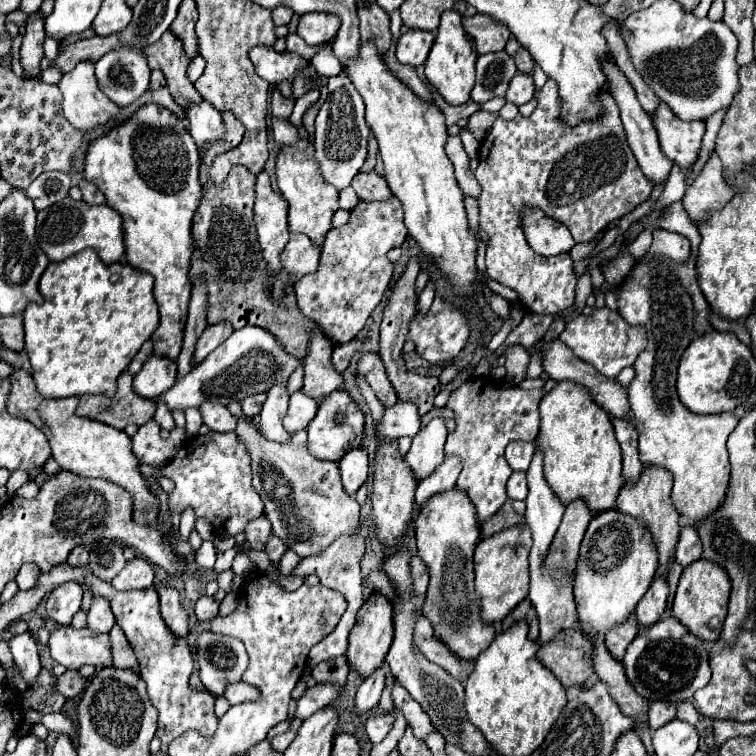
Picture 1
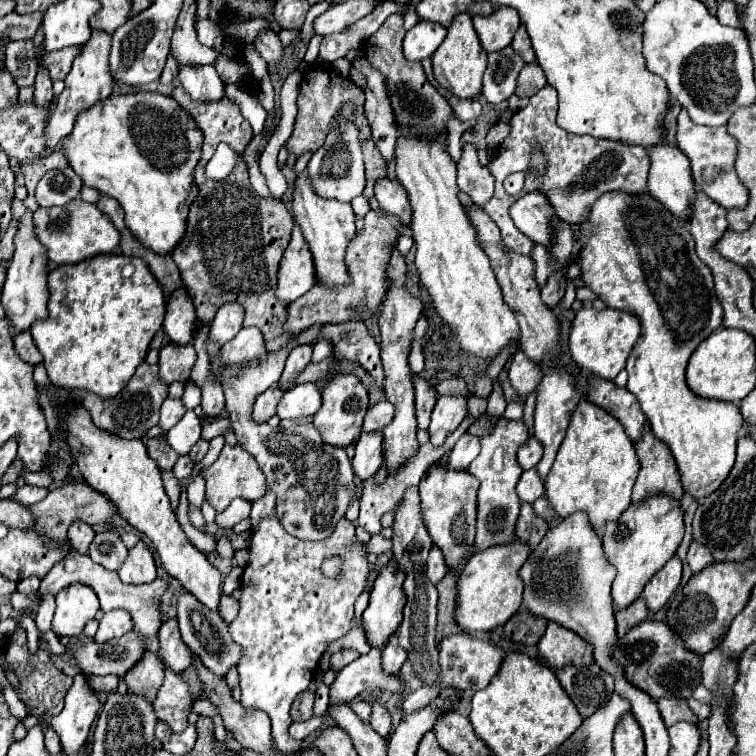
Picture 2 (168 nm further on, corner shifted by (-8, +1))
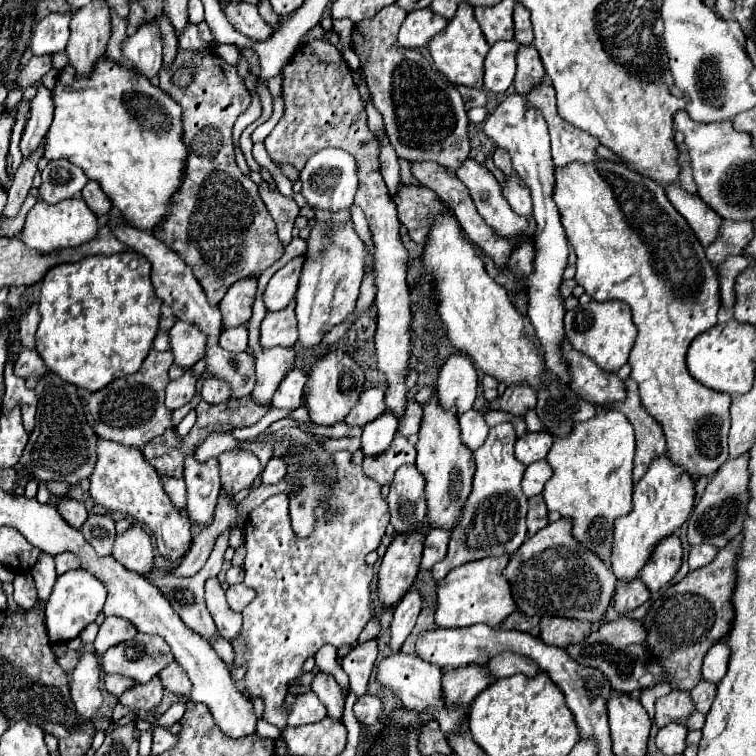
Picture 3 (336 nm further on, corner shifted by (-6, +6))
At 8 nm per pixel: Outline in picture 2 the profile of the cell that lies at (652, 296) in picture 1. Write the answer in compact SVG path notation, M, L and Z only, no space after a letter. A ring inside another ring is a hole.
M606 193L590 209L588 221L580 229L582 243L582 279L584 283L608 305L626 313L632 313L640 321L640 337L634 345L626 371L626 389L636 395L642 413L650 421L652 433L668 445L676 459L682 487L696 501L712 495L728 477L736 459L736 441L742 425L740 407L724 401L710 401L696 397L686 385L686 363L694 349L718 327L722 327L722 307L714 293L714 281L708 265L704 265L692 243L688 227L674 217L652 195L624 195Z

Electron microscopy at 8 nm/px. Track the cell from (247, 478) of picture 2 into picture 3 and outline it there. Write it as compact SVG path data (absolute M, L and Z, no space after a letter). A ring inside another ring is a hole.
M234 448L218 456L220 478L228 494L236 494L246 486L252 486L260 474L260 462L250 450Z

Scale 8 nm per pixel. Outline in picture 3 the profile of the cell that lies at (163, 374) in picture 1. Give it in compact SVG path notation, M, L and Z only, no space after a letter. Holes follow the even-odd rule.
M176 320L176 324L170 328L170 344L174 364L182 368L194 366L206 354L206 334L194 326L194 322Z

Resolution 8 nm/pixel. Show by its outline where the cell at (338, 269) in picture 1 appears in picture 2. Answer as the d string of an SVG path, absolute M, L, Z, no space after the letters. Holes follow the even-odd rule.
M370 209L364 217L364 229L354 235L354 239L346 247L346 269L350 275L350 283L342 287L326 287L324 283L314 285L308 293L298 297L288 307L288 331L304 331L316 323L348 323L348 321L366 321L376 309L382 305L388 291L388 261L392 251L398 245L400 229L406 227L396 215L384 209ZM364 303L364 309L360 305Z

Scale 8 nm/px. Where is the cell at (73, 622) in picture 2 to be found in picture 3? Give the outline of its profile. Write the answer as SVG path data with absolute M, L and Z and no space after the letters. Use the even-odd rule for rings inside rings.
M78 568L70 570L62 576L58 576L52 594L46 602L46 632L52 644L58 642L68 642L76 638L88 624L96 620L96 616L102 612L102 606L106 602L106 588L104 584L90 572Z

